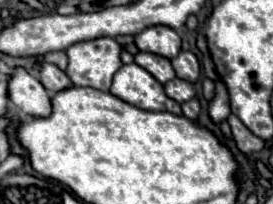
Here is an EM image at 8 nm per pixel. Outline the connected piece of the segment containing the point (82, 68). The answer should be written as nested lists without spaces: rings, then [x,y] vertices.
[[[98,38],[72,44],[68,54],[66,74],[74,86],[90,86],[102,92],[110,90],[112,76],[122,66],[122,46],[114,38]]]

